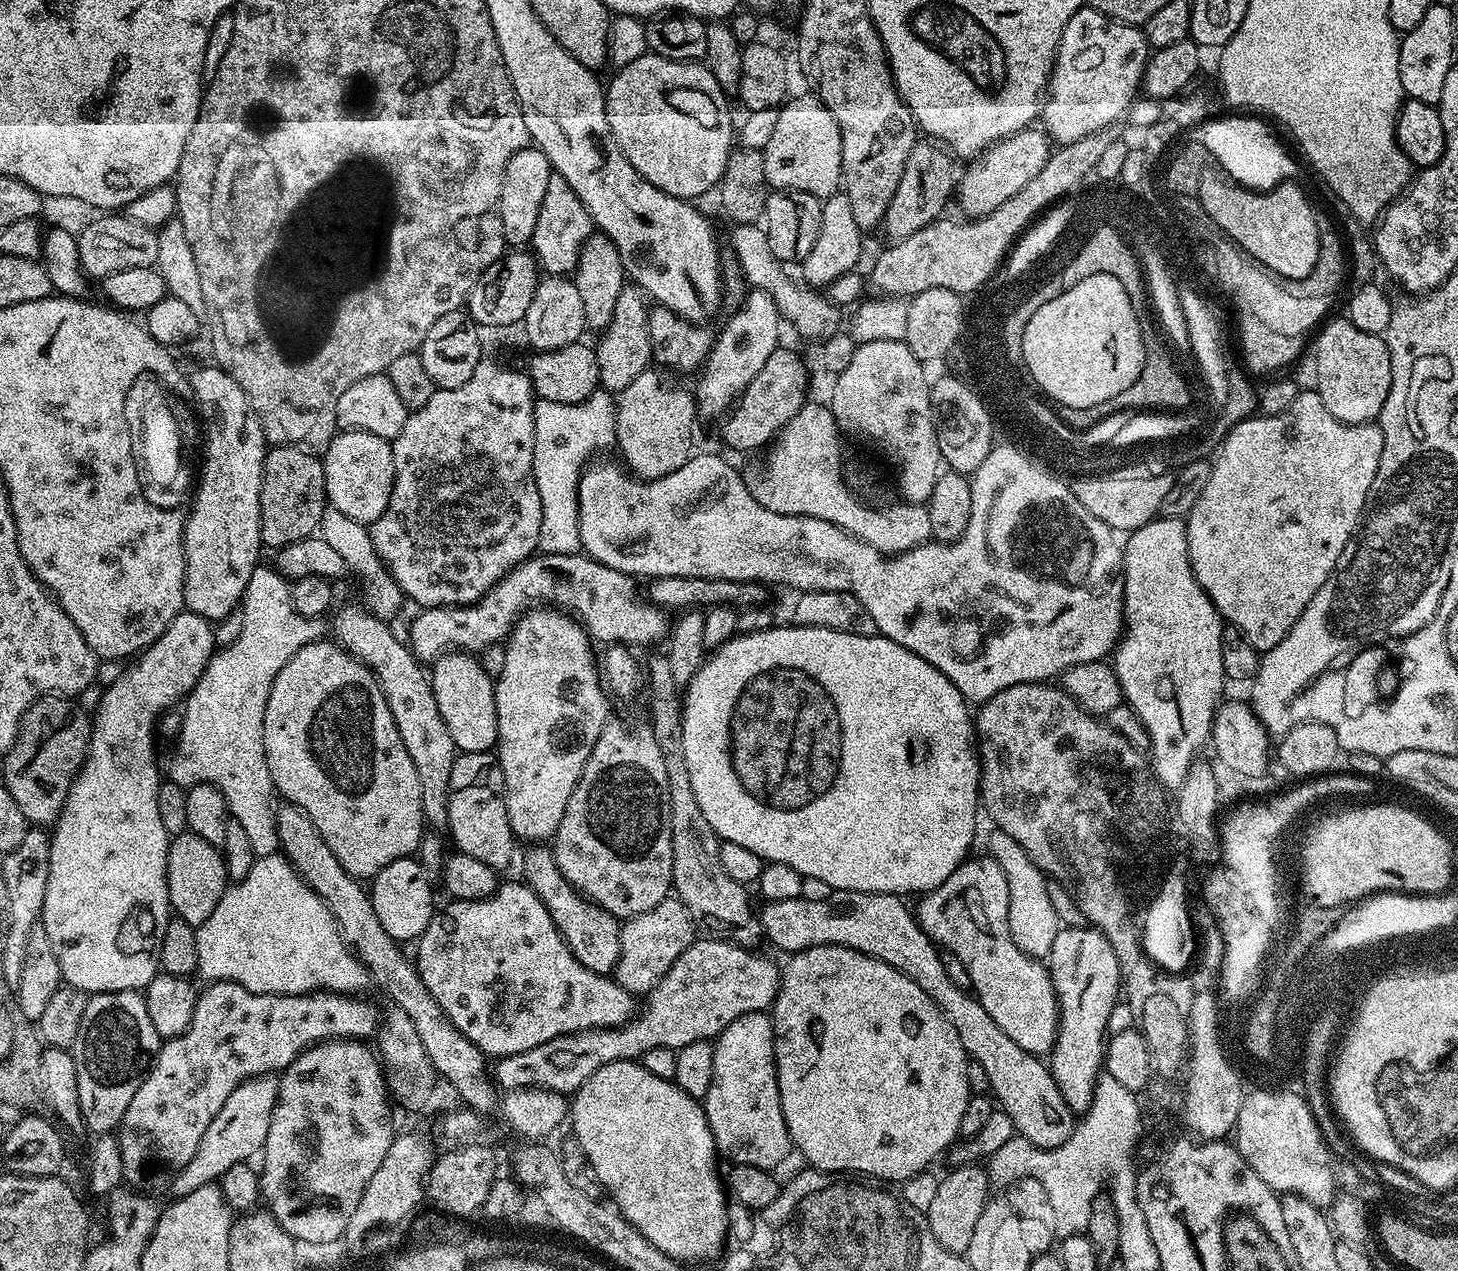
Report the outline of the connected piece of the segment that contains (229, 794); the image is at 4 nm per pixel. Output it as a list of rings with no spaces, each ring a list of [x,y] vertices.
[[[257,566],[254,574],[250,574],[250,582],[246,582],[242,607],[238,612],[240,633],[225,648],[223,645],[213,652],[202,678],[198,678],[198,682],[183,701],[180,730],[174,740],[176,749],[172,752],[172,761],[168,768],[166,764],[167,779],[173,780],[185,790],[195,784],[209,784],[217,788],[222,798],[226,798],[231,819],[240,823],[242,830],[246,830],[246,835],[250,837],[250,846],[257,857],[272,856],[280,852],[276,808],[274,803],[272,804],[274,789],[264,757],[266,702],[270,698],[274,678],[278,678],[278,670],[282,670],[282,666],[286,666],[286,662],[290,662],[290,658],[298,654],[302,646],[321,639],[326,632],[323,619],[304,616],[292,608],[289,581],[281,576],[275,567],[264,567]]]

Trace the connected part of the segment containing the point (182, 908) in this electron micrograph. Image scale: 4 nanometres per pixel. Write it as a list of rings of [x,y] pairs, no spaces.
[[[190,831],[179,832],[177,836],[171,837],[168,842],[168,902],[171,911],[179,919],[185,920],[190,925],[199,926],[214,914],[214,906],[222,898],[225,888],[230,881],[228,871],[224,865],[224,857],[217,845],[206,842],[206,838],[198,838],[198,834]]]

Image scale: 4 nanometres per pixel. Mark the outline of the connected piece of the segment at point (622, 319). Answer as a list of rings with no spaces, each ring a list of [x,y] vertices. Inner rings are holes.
[[[626,286],[622,294],[618,294],[618,302],[614,306],[614,314],[610,318],[610,326],[599,333],[600,344],[595,345],[598,358],[598,374],[600,388],[612,394],[619,394],[638,378],[653,363],[652,339],[648,325],[649,303],[639,288]]]

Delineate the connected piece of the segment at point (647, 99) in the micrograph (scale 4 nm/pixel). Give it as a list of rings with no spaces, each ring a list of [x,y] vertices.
[[[645,54],[634,62],[623,65],[612,81],[607,81],[604,93],[606,118],[610,122],[612,137],[618,142],[622,154],[658,190],[680,200],[695,201],[715,189],[723,178],[727,160],[734,149],[734,124],[729,97],[718,86],[714,74],[700,62],[671,60]]]

